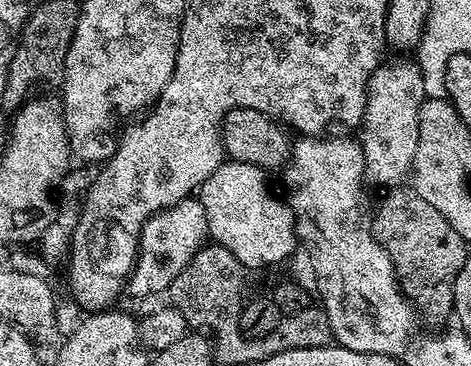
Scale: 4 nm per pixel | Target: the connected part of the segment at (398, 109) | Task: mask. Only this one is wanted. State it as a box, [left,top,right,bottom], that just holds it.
[361,59,428,186]

